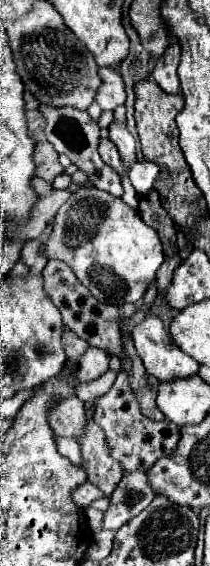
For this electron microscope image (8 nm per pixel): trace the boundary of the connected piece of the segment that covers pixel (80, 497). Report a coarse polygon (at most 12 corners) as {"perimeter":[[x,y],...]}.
{"perimeter":[[90,482],[74,490],[74,502],[88,508],[94,500],[102,498],[102,490]]}

